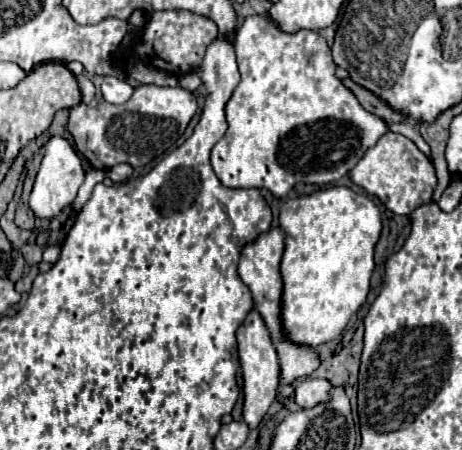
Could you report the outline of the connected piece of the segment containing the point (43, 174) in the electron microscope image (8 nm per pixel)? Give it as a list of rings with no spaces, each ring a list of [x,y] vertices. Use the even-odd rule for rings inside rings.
[[[51,136],[45,144],[45,154],[33,184],[33,192],[29,197],[29,205],[35,212],[35,216],[41,216],[41,218],[57,216],[63,208],[67,208],[75,200],[77,190],[83,184],[83,178],[85,178],[85,170],[83,170],[81,158],[77,156],[69,140],[65,140],[63,136]]]

